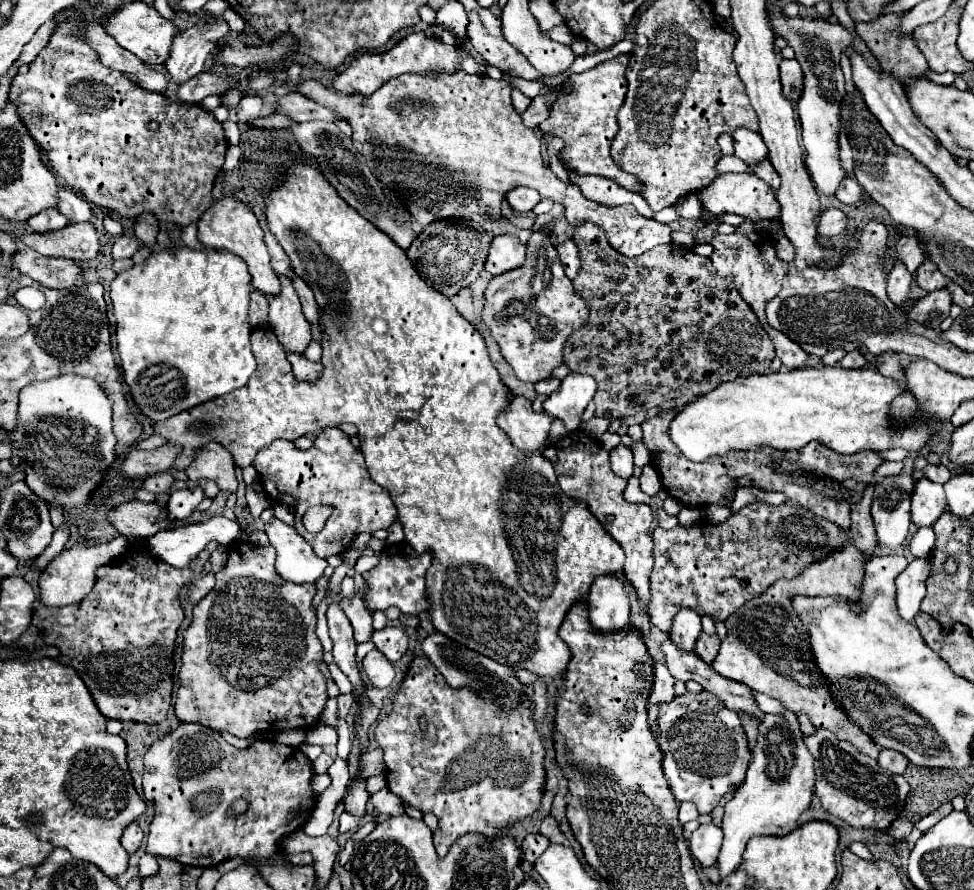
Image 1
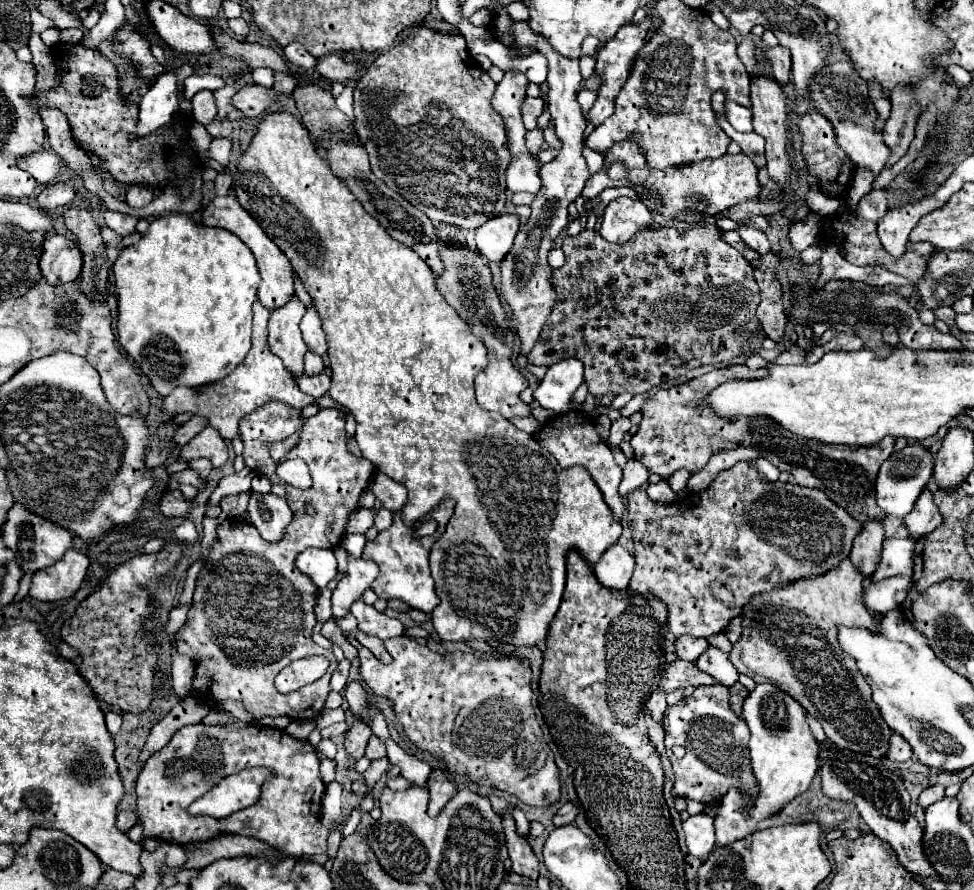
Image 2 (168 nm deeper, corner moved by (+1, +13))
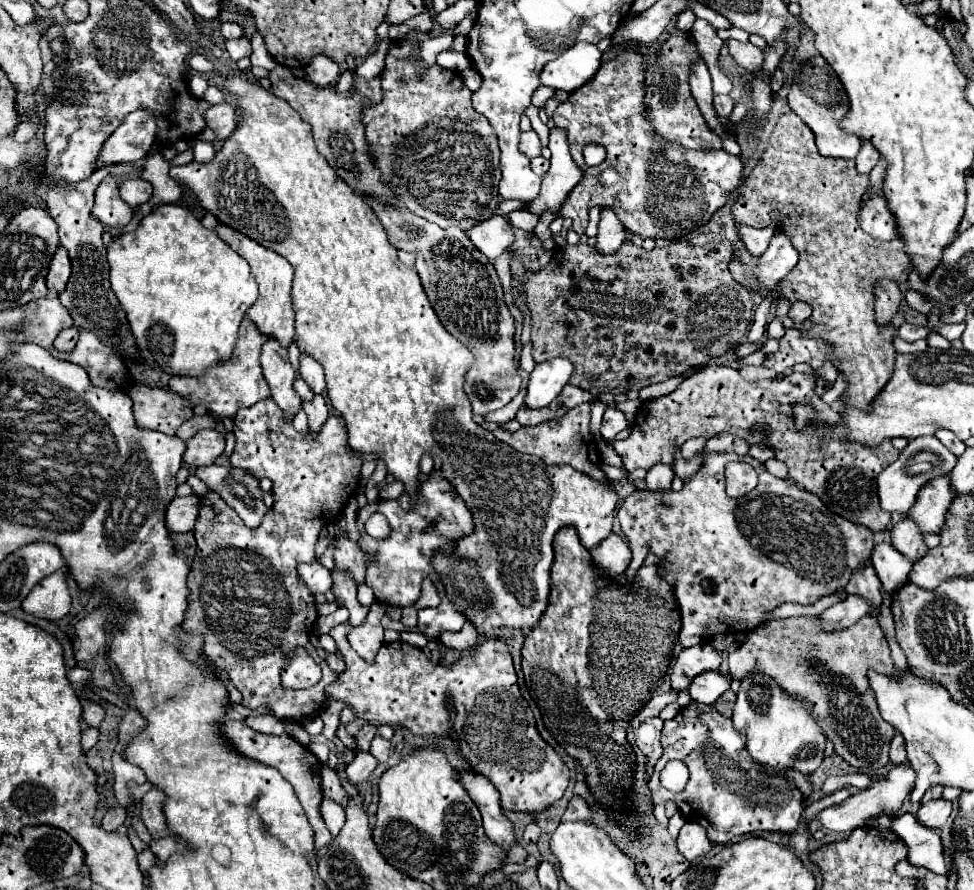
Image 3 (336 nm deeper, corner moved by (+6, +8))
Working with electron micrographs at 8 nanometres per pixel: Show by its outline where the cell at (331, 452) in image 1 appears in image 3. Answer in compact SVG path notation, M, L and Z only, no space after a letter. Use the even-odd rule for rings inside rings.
M262 399L262 401L258 401L256 405L252 405L252 407L246 407L246 409L240 409L238 413L236 413L236 417L234 417L234 435L236 435L236 449L234 449L234 453L230 456L230 463L232 468L240 468L243 471L253 475L257 479L268 478L272 481L272 491L274 491L274 505L268 509L268 513L266 513L266 517L264 517L264 521L262 521L262 525L256 529L256 531L250 531L246 525L242 525L242 519L234 513L234 509L230 509L230 505L226 505L222 499L220 499L220 495L218 493L214 493L214 491L208 491L202 499L200 499L200 517L198 517L198 521L196 521L196 527L194 527L194 535L196 535L196 543L198 543L198 551L196 551L196 557L194 557L194 563L192 563L192 567L190 567L190 573L188 573L188 589L190 589L190 595L188 595L188 611L186 611L186 619L184 619L184 623L182 623L182 629L184 631L188 631L188 633L192 633L192 631L198 631L198 633L202 633L202 637L204 637L204 657L212 663L212 665L216 665L216 667L220 667L220 669L224 669L228 675L230 675L230 681L234 683L234 687L242 693L242 705L244 707L248 707L248 709L252 709L252 711L256 711L256 709L260 709L260 707L268 707L270 709L270 713L276 717L276 719L284 719L284 721L302 721L302 719L306 719L306 717L310 717L310 715L314 715L318 709L320 709L320 705L326 701L326 693L324 693L324 689L326 689L326 685L330 685L338 675L326 665L326 661L324 659L320 659L320 657L316 657L316 649L312 647L312 643L310 643L310 639L308 639L308 631L312 631L314 629L314 623L316 623L316 619L318 619L318 611L316 611L316 605L314 605L314 595L306 589L306 585L298 579L298 573L296 573L296 565L298 563L312 563L314 559L316 559L316 555L314 555L314 549L316 549L316 543L318 543L318 537L320 537L320 531L324 529L324 525L328 523L328 517L324 515L326 511L328 511L328 515L330 515L330 519L332 517L336 517L338 513L342 513L342 509L346 507L346 503L348 503L348 499L352 497L352 493L356 493L356 489L358 489L358 483L360 483L360 465L362 465L362 459L360 457L356 457L356 455L348 455L348 437L346 437L346 427L344 427L344 421L342 421L342 417L334 417L334 415L330 415L328 419L326 419L326 425L322 425L322 429L318 431L318 433L310 433L310 431L306 431L306 433L300 433L300 431L296 431L294 429L294 425L292 425L292 421L286 421L286 415L278 409L278 405L274 405L274 399ZM298 647L306 647L308 649L308 653L312 655L312 657L316 657L318 661L320 661L320 665L322 665L322 679L320 679L320 683L316 683L314 687L310 687L310 689L302 689L302 691L286 691L286 689L282 689L280 687L280 671L282 671L282 665L288 661L288 655L294 651L294 649L298 649Z

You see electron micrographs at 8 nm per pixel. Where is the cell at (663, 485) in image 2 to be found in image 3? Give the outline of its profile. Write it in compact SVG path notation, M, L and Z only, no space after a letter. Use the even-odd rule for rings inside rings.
M654 465L646 475L646 491L668 491L674 479L674 471L668 465Z

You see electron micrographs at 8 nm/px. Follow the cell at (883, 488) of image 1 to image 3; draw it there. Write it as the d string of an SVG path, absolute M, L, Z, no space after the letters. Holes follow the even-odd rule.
M916 437L912 439L906 449L900 453L900 457L888 465L880 475L878 475L878 497L880 497L880 507L888 513L902 513L906 515L910 507L914 505L914 499L920 491L922 485L926 485L930 479L948 473L954 469L956 457L936 439L936 437Z

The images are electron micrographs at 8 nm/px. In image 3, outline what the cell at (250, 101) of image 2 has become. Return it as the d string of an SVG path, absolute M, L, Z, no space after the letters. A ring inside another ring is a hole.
M230 103L212 105L206 111L206 125L210 129L214 129L220 139L226 139L226 137L230 137L230 133L234 133L234 129L238 125L238 113Z

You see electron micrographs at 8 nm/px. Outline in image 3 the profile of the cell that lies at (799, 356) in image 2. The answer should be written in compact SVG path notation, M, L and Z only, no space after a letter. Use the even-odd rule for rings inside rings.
M746 365L746 367L740 367L740 373L744 379L748 381L760 381L760 379L774 379L776 373L772 369L766 369L766 367L752 367L752 365Z

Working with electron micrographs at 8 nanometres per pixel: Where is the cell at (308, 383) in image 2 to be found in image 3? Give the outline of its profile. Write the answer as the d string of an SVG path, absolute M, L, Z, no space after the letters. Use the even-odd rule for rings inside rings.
M314 395L312 401L302 401L302 409L308 415L308 429L318 431L322 423L328 419L328 407L322 395Z

